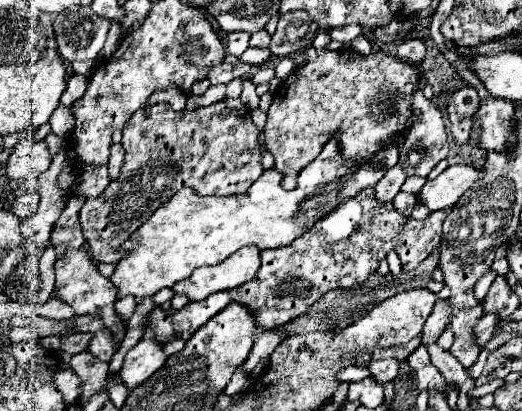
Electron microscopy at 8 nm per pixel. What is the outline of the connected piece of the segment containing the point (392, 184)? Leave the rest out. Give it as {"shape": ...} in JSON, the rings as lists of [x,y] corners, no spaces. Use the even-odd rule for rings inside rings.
{"shape":[[[398,164],[394,168],[386,170],[386,174],[382,176],[382,180],[376,184],[376,198],[384,200],[384,202],[394,200],[394,196],[400,192],[400,186],[404,184],[406,178],[408,178],[406,172]]]}

